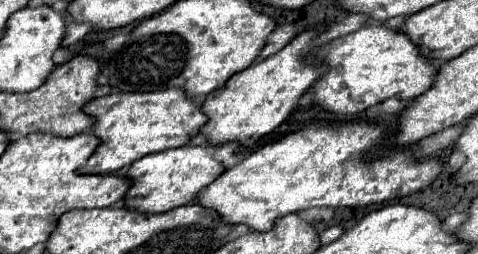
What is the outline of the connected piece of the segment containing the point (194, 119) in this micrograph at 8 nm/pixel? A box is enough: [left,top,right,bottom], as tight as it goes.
[77,88,207,176]

